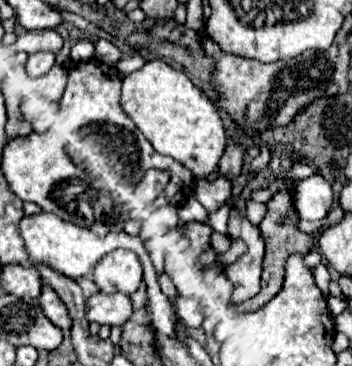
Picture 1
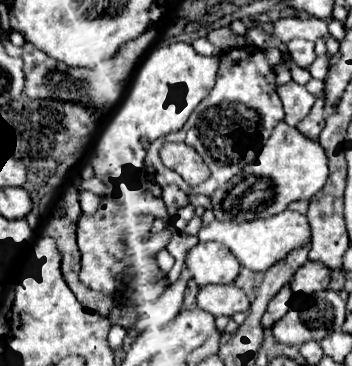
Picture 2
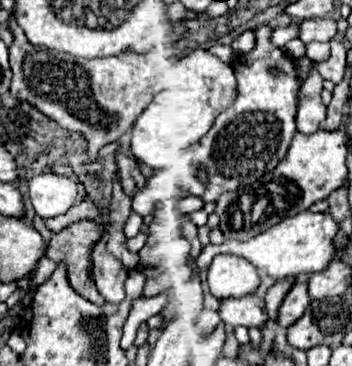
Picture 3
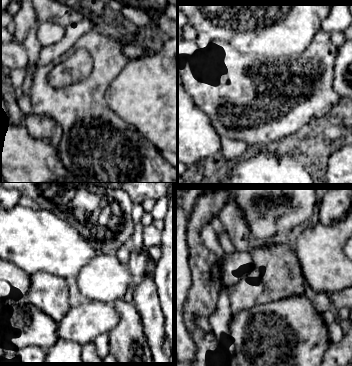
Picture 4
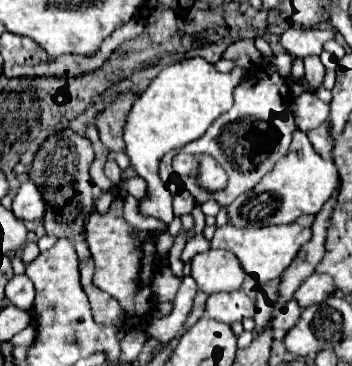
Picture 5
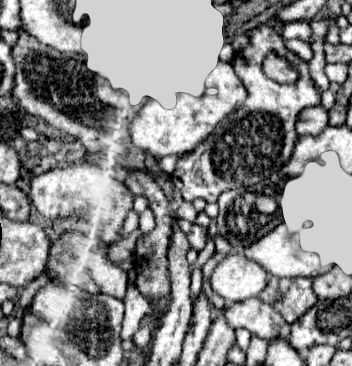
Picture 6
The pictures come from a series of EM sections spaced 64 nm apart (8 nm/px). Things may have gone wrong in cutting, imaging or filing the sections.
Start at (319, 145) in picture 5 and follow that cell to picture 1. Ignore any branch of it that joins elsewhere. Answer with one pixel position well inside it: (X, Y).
(15, 126)

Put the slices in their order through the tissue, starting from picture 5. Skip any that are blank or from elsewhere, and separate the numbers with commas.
5, 2, 1, 3, 6, 4

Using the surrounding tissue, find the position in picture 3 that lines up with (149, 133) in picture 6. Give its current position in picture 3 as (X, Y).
(149, 142)

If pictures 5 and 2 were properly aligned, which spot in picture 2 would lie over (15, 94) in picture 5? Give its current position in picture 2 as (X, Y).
(36, 109)

